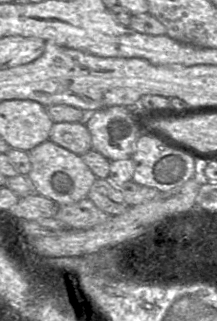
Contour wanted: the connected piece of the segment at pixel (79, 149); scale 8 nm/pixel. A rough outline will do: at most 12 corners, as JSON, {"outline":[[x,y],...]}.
{"outline":[[82,122],[53,123],[49,140],[77,155],[92,149]]}

